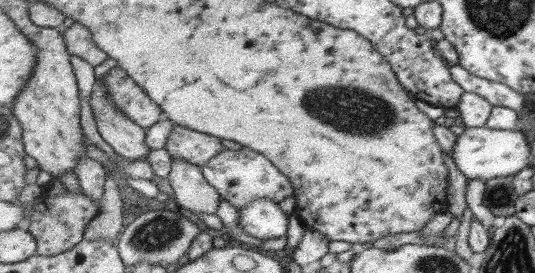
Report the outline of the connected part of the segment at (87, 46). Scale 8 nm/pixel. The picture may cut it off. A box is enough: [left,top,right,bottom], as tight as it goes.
[63,21,110,66]

